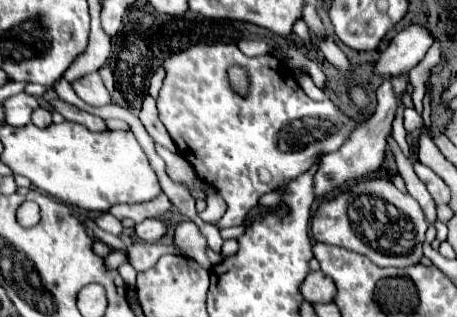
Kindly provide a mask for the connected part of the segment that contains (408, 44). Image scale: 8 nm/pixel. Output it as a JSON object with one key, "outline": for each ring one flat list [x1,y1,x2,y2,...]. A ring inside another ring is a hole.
{"outline":[[409,25,391,39,389,47,381,53,377,61,377,73,385,77,397,77,399,73,409,73,433,45,435,37,431,29,423,25]]}

